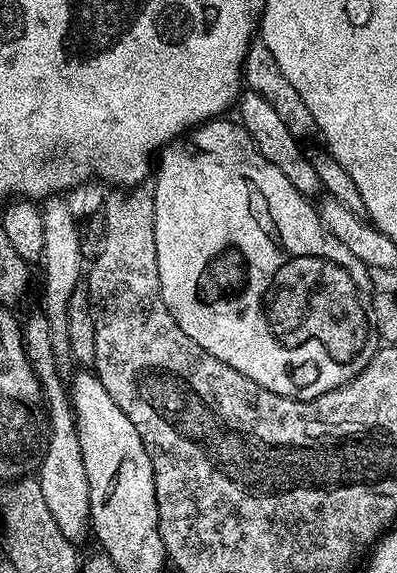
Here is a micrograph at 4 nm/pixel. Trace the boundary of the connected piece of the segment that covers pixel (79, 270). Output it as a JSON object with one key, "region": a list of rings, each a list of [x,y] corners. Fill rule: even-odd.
{"region":[[[53,196],[43,203],[42,225],[45,229],[45,250],[42,259],[44,266],[44,310],[45,317],[52,329],[54,340],[54,356],[61,375],[73,373],[74,359],[70,346],[70,296],[80,287],[86,278],[86,262],[84,266],[84,246],[80,243],[78,220],[70,212],[67,201],[63,197]]]}

